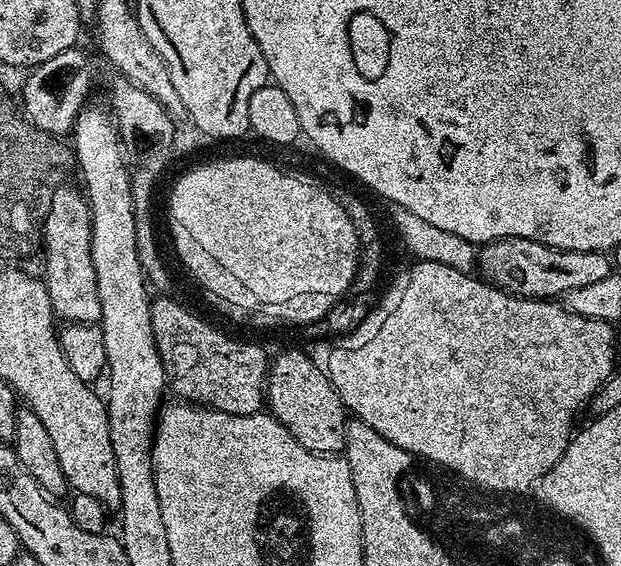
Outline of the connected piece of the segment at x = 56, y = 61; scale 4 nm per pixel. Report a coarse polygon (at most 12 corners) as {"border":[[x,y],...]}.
{"border":[[81,47],[36,66],[23,112],[65,135],[87,104],[93,69]]}

